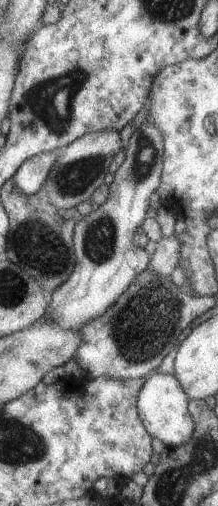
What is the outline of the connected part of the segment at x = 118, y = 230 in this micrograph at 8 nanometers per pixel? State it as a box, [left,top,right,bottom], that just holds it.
[46,122,164,330]

